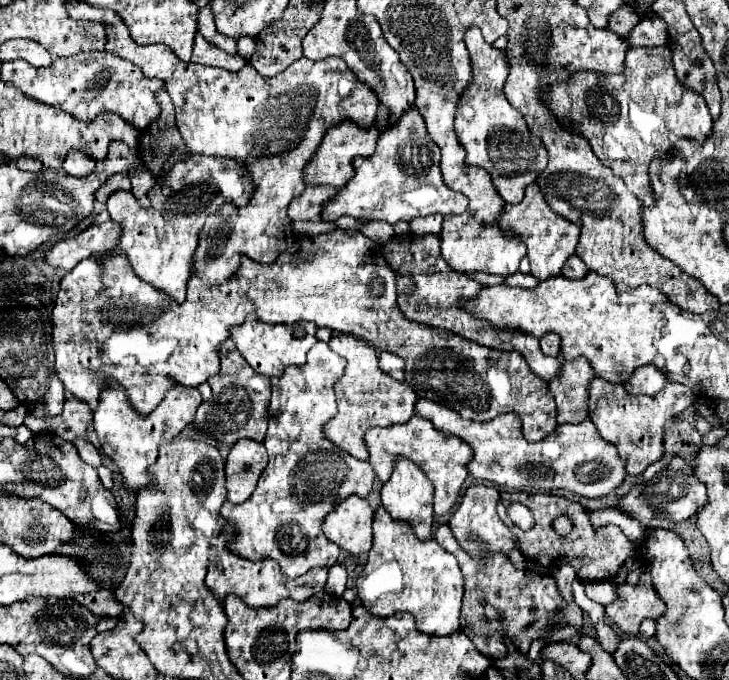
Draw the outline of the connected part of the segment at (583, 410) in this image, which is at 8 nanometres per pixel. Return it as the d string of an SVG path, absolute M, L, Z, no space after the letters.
M585 358L563 362L559 376L549 382L549 392L553 392L559 410L559 424L579 424L587 418L587 386L593 376L595 374Z

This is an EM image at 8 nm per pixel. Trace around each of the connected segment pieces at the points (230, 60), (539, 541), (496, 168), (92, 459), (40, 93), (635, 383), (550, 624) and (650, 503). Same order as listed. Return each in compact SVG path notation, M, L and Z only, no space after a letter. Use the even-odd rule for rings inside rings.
M201 34L195 36L195 48L193 48L191 62L205 64L205 66L217 66L217 68L225 68L225 70L231 70L231 72L237 72L247 64L237 54L233 54L233 56L231 54L223 54L223 50L219 50L213 44L209 44Z
M501 490L501 502L497 506L499 518L511 528L511 532L519 538L521 542L521 552L529 560L537 560L543 566L549 566L551 562L565 562L571 564L577 572L577 578L581 582L595 582L595 580L609 580L617 574L617 570L625 564L625 560L633 552L633 542L623 534L623 530L615 524L607 524L599 530L593 530L587 512L581 504L571 502L563 496L553 496L553 494L527 494L523 490ZM513 502L519 502L527 506L533 512L535 526L529 532L521 532L511 518L507 516L507 506ZM559 516L567 516L573 522L573 530L567 536L561 536L553 528L553 520Z
M469 28L469 32L465 32L465 44L471 54L473 80L469 84L469 102L461 100L461 114L455 120L455 132L461 146L467 152L465 162L485 168L491 174L493 186L497 188L499 196L507 204L517 204L523 200L525 188L533 184L537 176L545 170L547 152L543 142L537 136L529 134L525 118L507 102L503 94L503 84L511 68L507 50L499 50L493 44L487 44L479 28ZM475 98L477 98L477 120L473 108Z
M73 440L73 444L77 446L79 450L79 456L93 468L99 468L101 466L101 454L99 450L89 442L89 440Z
M105 50L55 58L49 68L33 68L25 60L11 60L3 64L1 80L5 84L13 84L25 92L25 96L37 102L69 112L75 120L89 124L89 120L95 120L97 114L113 112L125 122L133 124L137 130L145 130L157 120L159 104L155 102L155 90L163 88L161 80L145 78L137 66Z
M641 366L637 368L637 372L633 372L633 376L627 380L627 392L633 394L657 394L665 388L667 384L667 376L661 374L657 368L653 366Z
M441 524L433 538L451 552L461 566L465 578L465 596L461 608L461 630L471 638L477 650L489 658L499 658L501 652L507 650L505 640L509 638L513 646L519 648L521 654L529 652L531 640L543 640L545 644L551 642L565 642L571 636L577 636L583 628L583 610L575 602L567 602L557 588L557 582L549 574L537 572L523 572L515 570L513 564L503 558L495 556L489 562L477 562L467 556L467 552L457 544L451 528Z
M679 456L673 458L665 468L661 468L653 476L653 484L631 488L631 492L627 492L625 496L621 496L617 500L617 508L625 516L637 520L645 530L649 526L653 526L655 522L673 524L673 522L689 520L701 508L701 504L705 504L705 486L701 482L697 482L697 478L693 474L693 466Z

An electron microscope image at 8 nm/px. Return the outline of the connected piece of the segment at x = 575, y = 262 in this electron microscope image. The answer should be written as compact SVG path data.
M571 256L567 262L565 262L565 268L561 270L561 274L565 278L581 278L587 274L587 266L583 264L583 260L579 260L577 256Z

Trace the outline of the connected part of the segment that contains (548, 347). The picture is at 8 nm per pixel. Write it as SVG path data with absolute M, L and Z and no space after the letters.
M547 334L541 338L541 350L547 356L557 356L559 354L559 336L557 334Z

